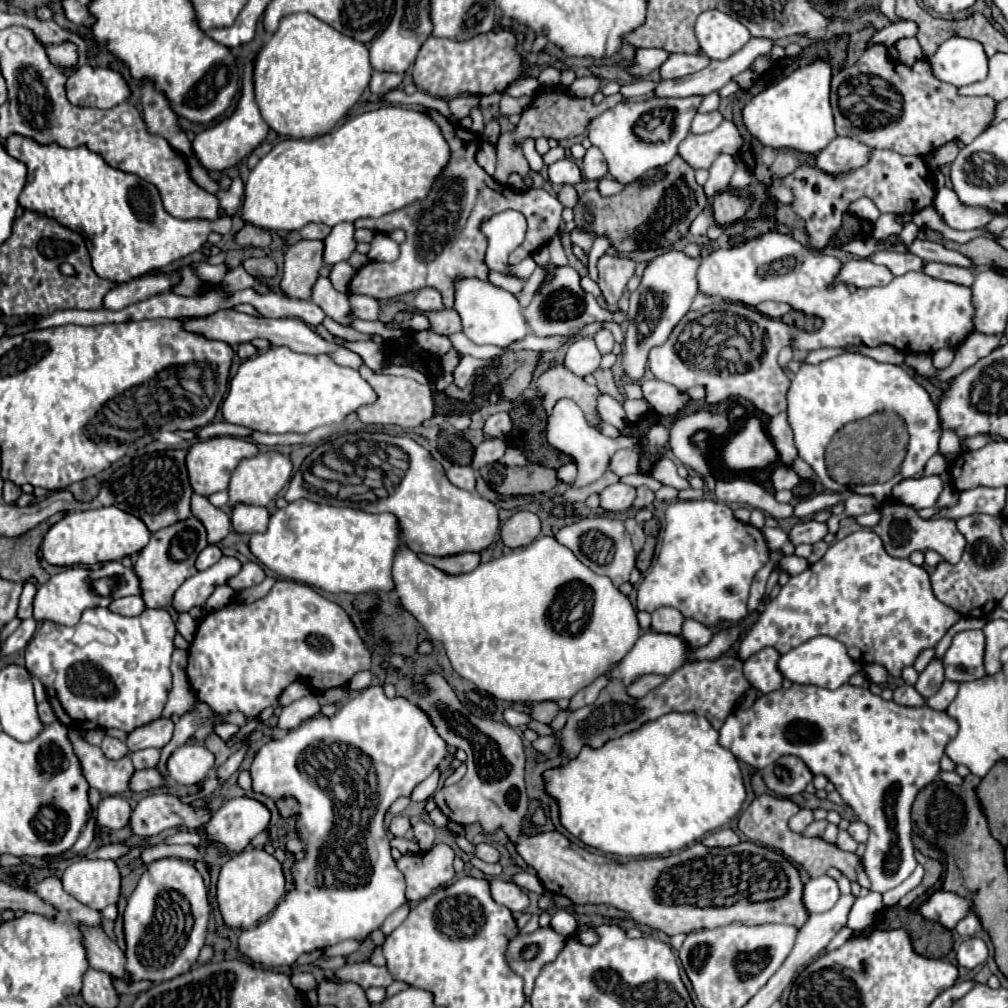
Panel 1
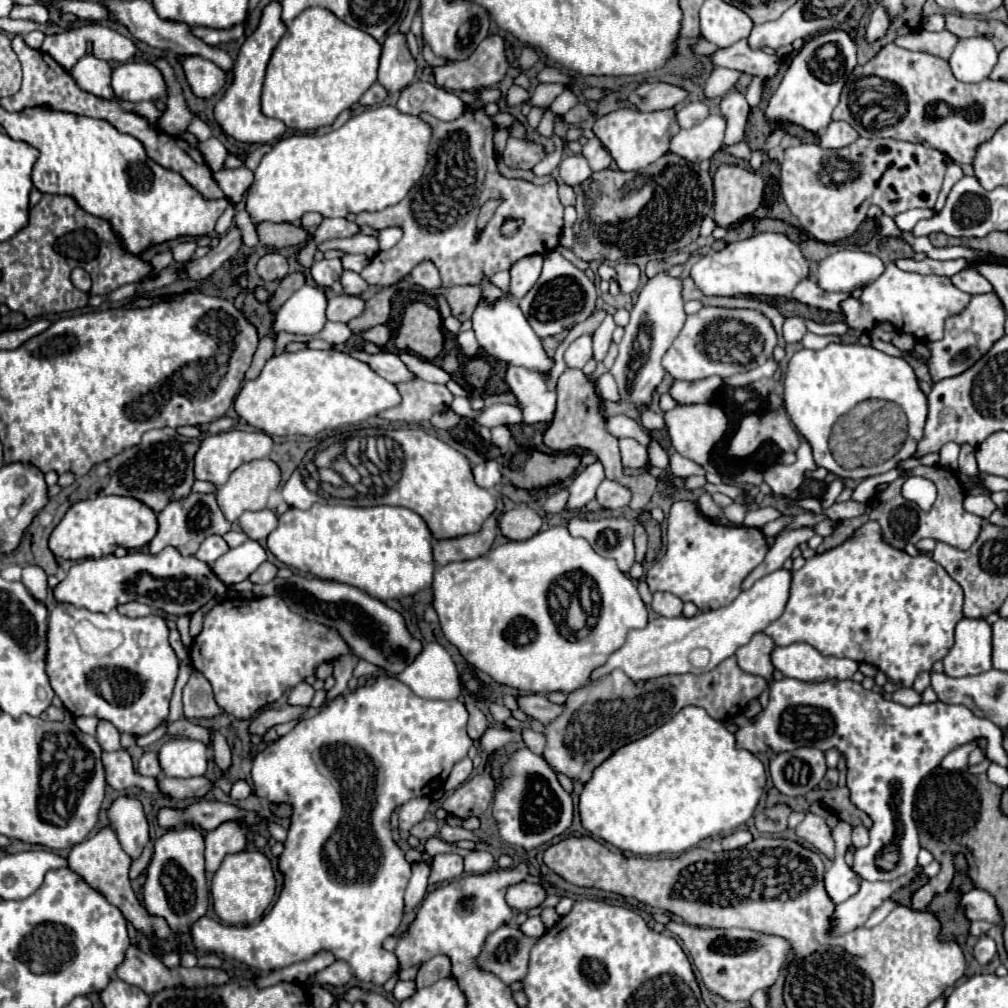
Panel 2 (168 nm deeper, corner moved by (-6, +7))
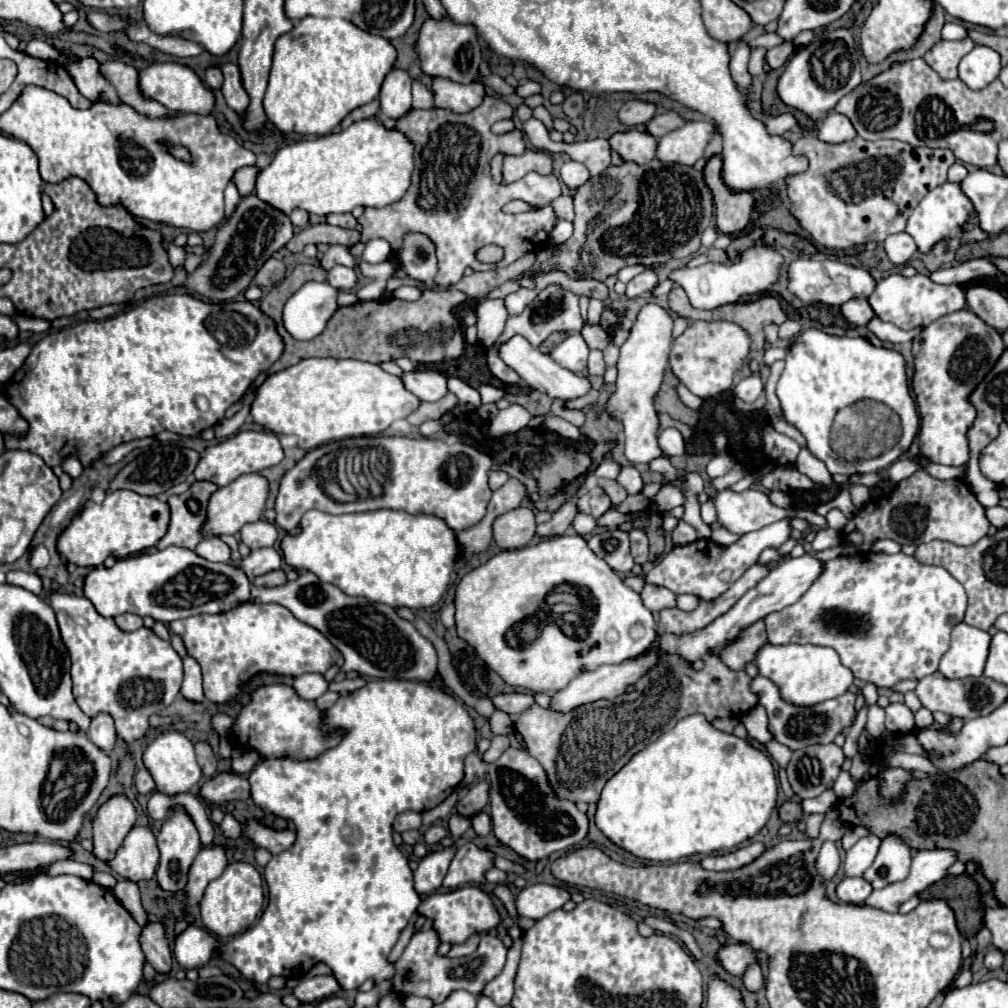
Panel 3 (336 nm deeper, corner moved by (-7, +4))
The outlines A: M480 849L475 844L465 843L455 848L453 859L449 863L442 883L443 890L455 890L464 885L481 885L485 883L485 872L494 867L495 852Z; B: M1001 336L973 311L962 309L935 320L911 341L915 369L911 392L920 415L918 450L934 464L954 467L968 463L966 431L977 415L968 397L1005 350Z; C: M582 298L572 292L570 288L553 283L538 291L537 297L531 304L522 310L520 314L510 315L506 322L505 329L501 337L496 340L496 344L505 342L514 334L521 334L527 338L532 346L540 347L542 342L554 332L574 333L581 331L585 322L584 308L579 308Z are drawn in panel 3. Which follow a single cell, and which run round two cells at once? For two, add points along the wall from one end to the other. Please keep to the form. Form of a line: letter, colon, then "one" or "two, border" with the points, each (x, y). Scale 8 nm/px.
A: one
B: one
C: one

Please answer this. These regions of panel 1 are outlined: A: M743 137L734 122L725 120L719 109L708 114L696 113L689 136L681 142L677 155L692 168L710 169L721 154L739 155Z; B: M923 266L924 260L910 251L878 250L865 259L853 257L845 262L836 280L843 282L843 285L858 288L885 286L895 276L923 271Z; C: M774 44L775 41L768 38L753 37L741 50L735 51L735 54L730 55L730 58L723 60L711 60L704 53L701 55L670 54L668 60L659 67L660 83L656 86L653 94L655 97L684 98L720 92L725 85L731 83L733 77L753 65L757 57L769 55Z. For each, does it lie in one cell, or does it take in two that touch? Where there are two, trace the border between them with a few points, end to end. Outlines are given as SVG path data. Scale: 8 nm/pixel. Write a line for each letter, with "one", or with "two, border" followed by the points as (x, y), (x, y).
A: two, border (724, 120), (714, 129), (707, 132), (690, 133)
B: two, border (866, 259), (884, 265), (894, 276)
C: two, border (711, 60), (702, 69), (687, 73), (682, 77), (660, 81)

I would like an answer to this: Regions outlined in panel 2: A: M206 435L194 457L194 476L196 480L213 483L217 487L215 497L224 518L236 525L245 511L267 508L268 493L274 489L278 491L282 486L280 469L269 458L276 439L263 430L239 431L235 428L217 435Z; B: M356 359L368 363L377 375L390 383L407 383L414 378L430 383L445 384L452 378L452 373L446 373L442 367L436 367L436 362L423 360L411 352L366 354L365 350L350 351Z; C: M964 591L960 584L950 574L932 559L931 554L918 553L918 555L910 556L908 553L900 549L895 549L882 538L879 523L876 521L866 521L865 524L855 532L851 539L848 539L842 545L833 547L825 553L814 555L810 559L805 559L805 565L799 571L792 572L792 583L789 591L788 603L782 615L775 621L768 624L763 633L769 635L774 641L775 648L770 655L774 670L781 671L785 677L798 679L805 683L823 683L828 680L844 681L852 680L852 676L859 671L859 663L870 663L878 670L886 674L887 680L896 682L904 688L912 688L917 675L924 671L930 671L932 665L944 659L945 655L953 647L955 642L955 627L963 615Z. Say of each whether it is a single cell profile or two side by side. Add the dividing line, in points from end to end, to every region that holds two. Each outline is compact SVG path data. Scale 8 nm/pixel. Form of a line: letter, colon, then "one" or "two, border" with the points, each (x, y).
A: two, border (268, 458), (256, 458), (243, 462), (217, 488)
B: two, border (398, 353), (399, 358), (417, 377)
C: two, border (775, 646), (792, 642), (808, 642), (823, 654), (851, 658), (858, 663)

